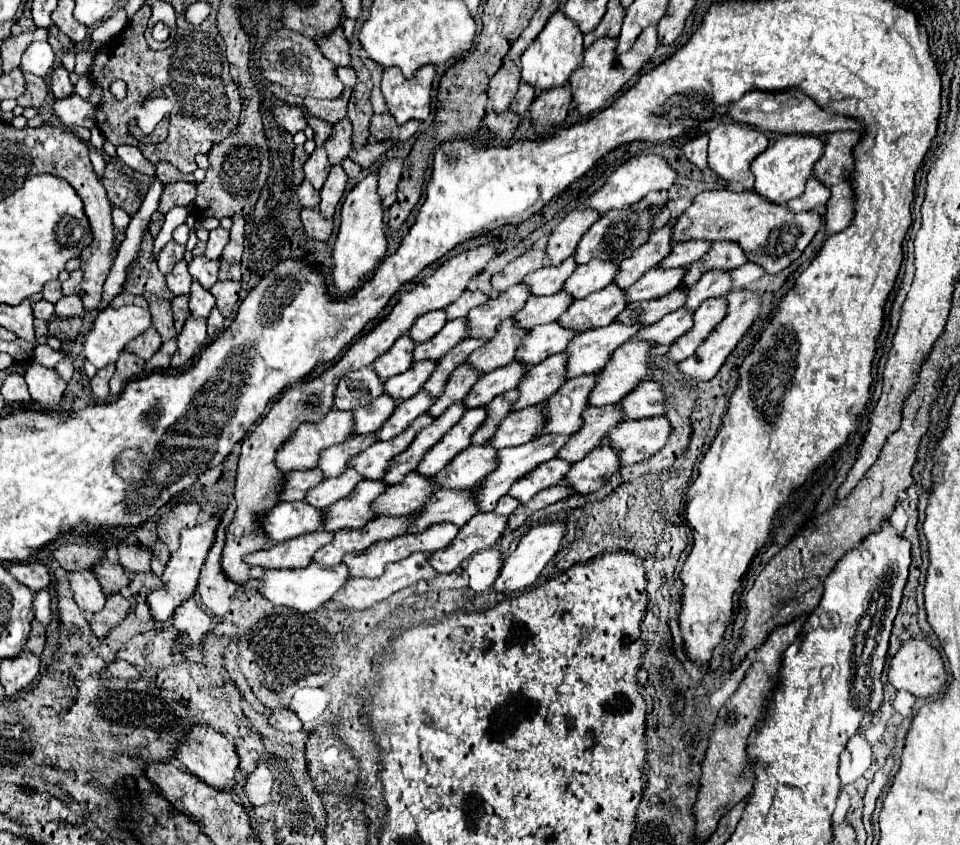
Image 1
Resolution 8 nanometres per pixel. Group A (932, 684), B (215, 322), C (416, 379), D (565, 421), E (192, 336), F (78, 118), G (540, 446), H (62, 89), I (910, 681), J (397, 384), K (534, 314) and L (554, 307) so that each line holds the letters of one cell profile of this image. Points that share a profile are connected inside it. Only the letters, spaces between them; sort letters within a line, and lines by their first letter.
A I
B
C J
D
E
F
G
H
K L

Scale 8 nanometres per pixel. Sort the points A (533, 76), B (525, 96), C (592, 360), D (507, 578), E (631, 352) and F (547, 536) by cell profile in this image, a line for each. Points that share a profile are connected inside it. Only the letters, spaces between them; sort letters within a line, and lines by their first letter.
A
B
C
D F
E

